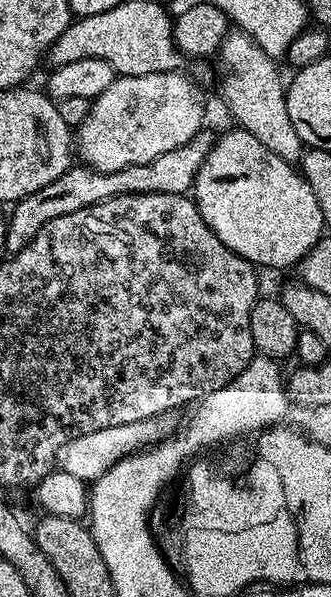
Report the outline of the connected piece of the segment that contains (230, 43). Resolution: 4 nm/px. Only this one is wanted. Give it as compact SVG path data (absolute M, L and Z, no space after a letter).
M232 29L217 51L217 59L223 65L225 76L219 90L227 110L238 125L248 130L269 152L281 156L281 160L295 164L303 157L304 145L293 120L289 120L284 79L279 79L276 59L265 53L244 30Z

